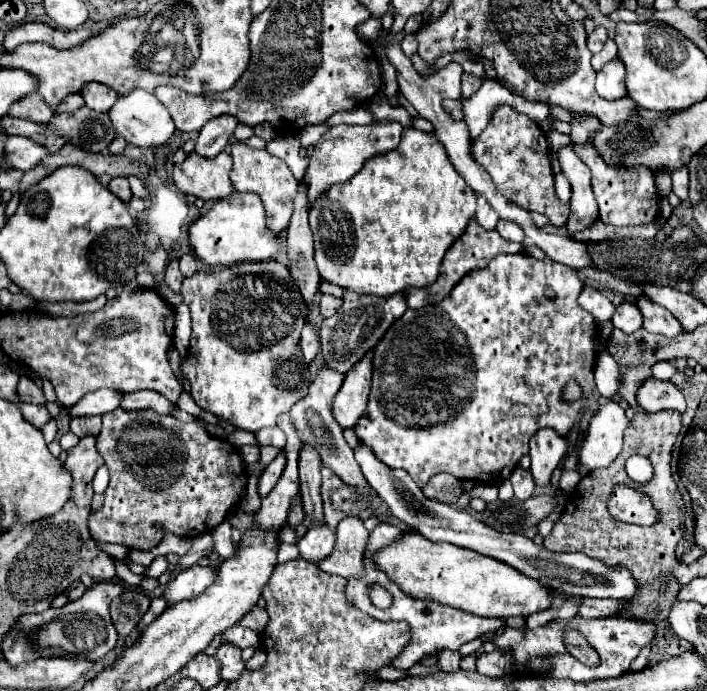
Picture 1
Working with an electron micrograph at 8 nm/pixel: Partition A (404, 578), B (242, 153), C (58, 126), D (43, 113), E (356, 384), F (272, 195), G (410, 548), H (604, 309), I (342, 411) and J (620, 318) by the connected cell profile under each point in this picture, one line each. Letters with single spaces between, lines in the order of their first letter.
A G
B F
C
D
E I
H
J

